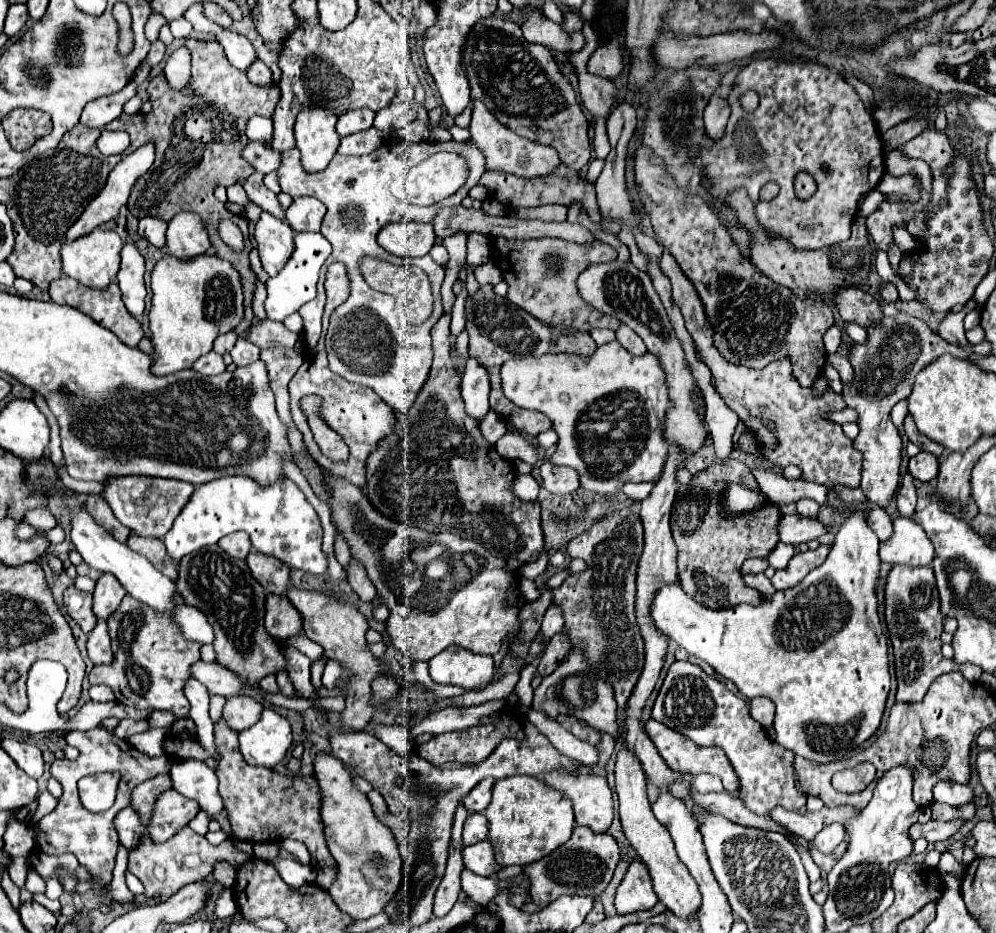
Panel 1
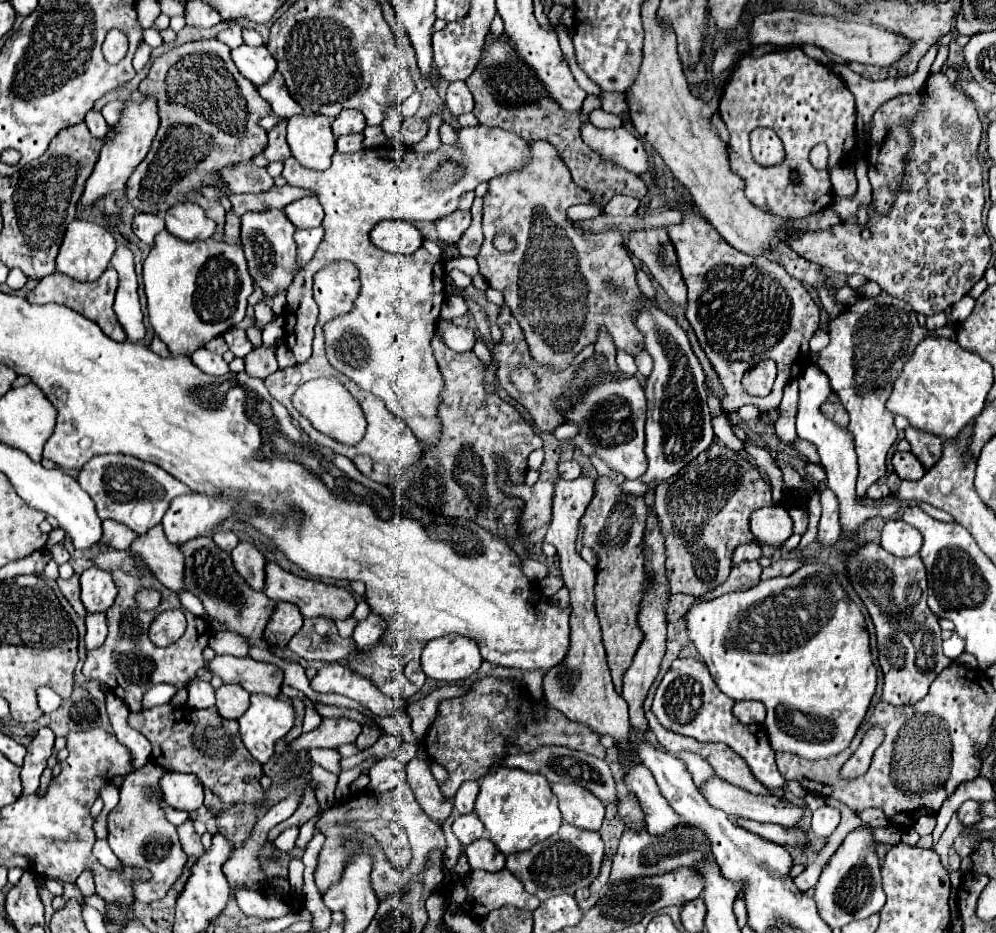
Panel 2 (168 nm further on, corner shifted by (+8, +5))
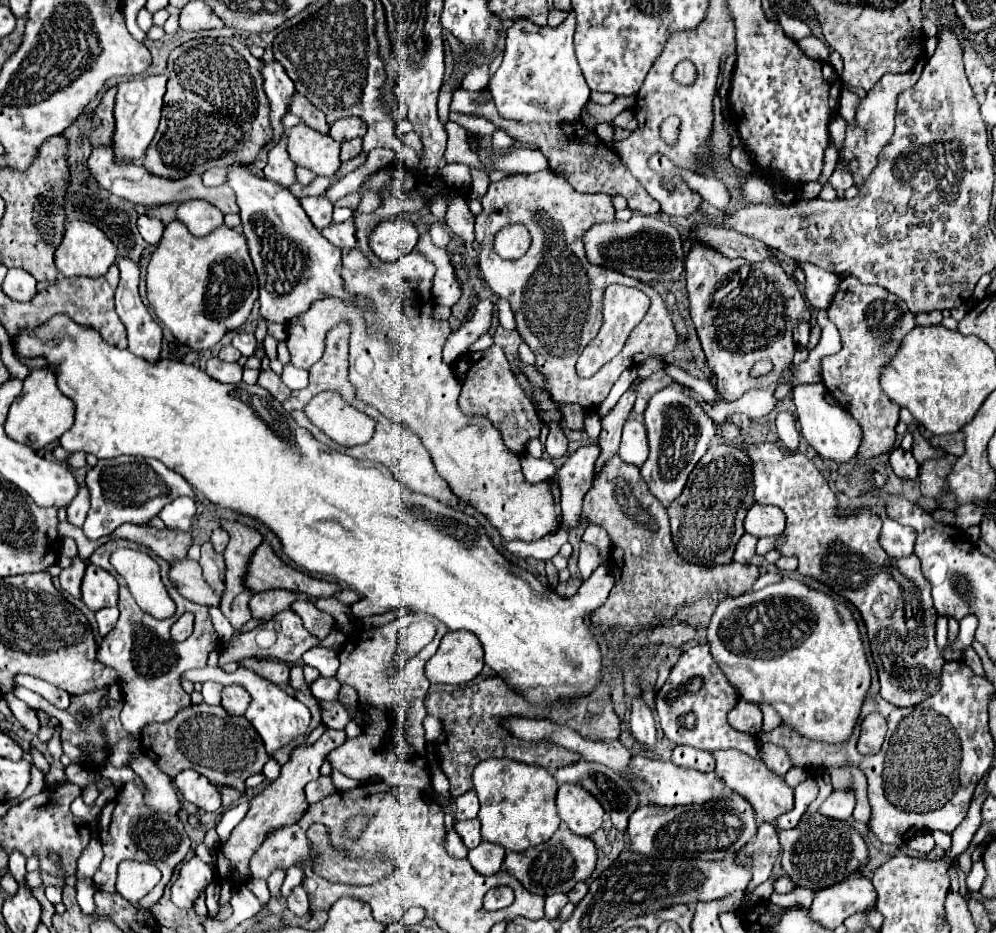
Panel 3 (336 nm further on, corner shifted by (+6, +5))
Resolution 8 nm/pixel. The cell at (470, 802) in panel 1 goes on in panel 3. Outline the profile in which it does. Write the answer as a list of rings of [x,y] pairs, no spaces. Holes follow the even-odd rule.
[[[474,790],[464,792],[454,802],[456,802],[456,820],[468,820],[478,814],[478,796]]]

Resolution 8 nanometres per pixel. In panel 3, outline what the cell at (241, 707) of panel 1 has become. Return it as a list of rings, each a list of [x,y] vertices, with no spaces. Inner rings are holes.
[[[224,686],[222,690],[222,708],[230,716],[244,716],[250,704],[250,694],[242,686]]]

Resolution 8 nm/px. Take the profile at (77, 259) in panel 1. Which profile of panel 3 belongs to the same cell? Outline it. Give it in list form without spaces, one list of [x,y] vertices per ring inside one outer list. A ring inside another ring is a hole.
[[[68,222],[62,244],[56,250],[56,268],[62,276],[88,276],[100,278],[116,260],[116,246],[106,238],[106,234],[90,222]]]

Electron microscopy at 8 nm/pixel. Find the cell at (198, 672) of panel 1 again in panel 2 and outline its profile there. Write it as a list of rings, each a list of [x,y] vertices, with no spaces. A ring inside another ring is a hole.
[[[216,656],[208,662],[200,672],[212,670],[222,678],[224,684],[240,684],[250,694],[268,694],[280,696],[280,686],[284,680],[282,668],[270,662],[256,662],[252,658],[236,658],[236,656]]]

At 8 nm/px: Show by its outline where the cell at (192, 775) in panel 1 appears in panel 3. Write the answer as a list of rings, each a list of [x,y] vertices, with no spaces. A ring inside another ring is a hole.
[[[194,856],[192,860],[188,860],[182,866],[178,880],[172,884],[172,902],[178,908],[192,910],[196,898],[200,898],[200,894],[206,890],[206,886],[210,882],[214,882],[216,878],[218,878],[216,868],[204,864],[202,860],[198,860]]]

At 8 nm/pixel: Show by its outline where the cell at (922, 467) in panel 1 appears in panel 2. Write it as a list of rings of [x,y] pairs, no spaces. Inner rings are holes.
[[[894,452],[892,464],[898,476],[924,476],[926,468],[920,464],[920,460],[912,452]]]

